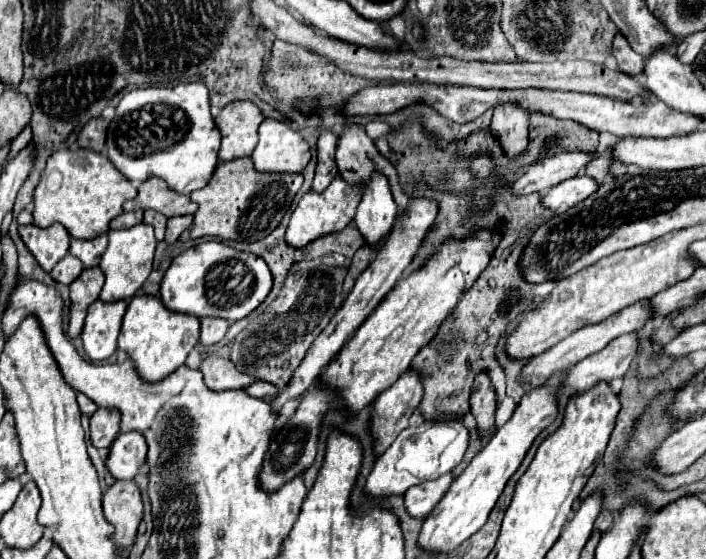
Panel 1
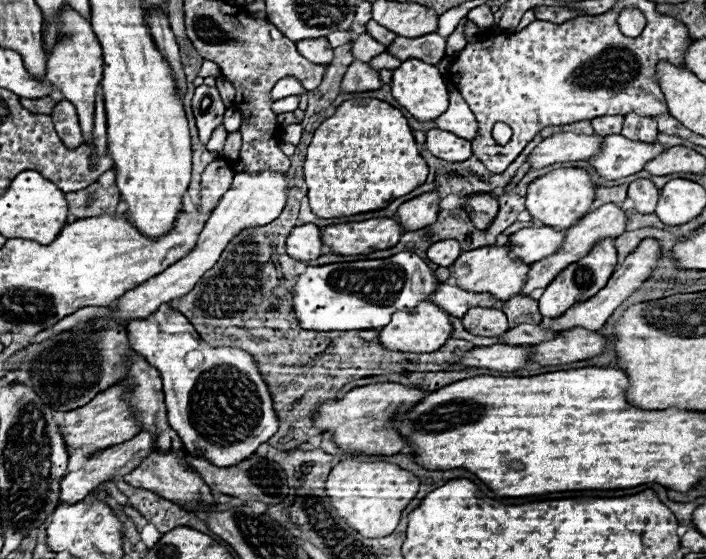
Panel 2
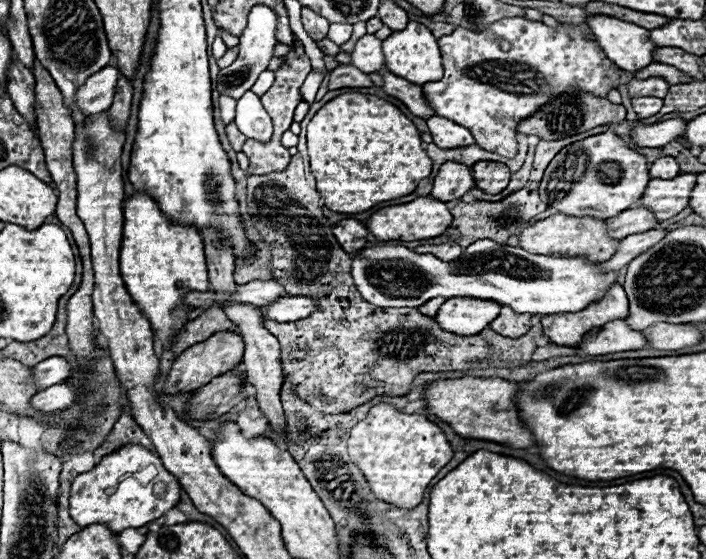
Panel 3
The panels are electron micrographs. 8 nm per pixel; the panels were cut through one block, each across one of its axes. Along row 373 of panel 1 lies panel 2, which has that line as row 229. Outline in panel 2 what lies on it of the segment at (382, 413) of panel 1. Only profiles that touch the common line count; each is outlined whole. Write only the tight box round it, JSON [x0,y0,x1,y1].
[396,192,440,232]

